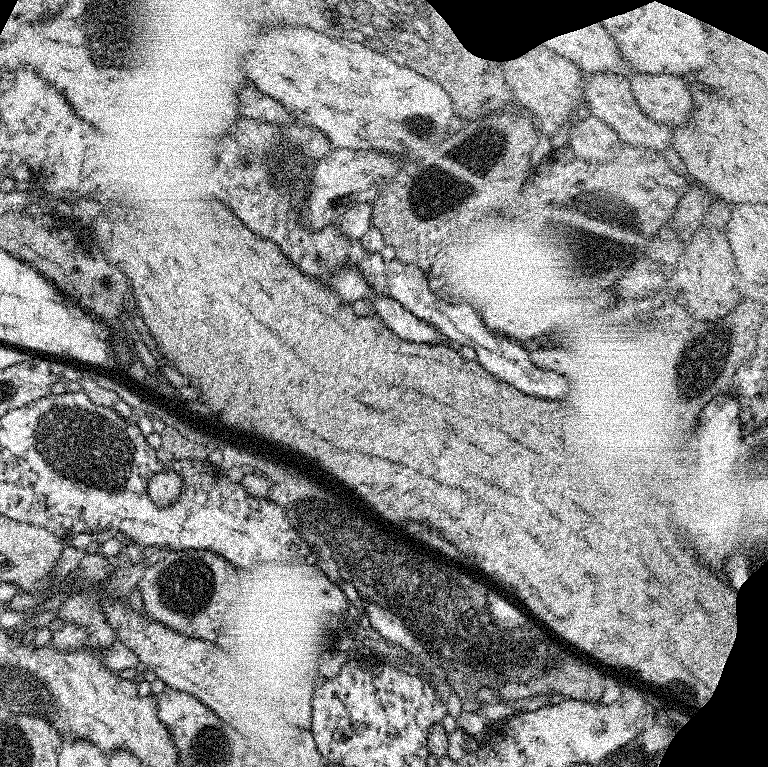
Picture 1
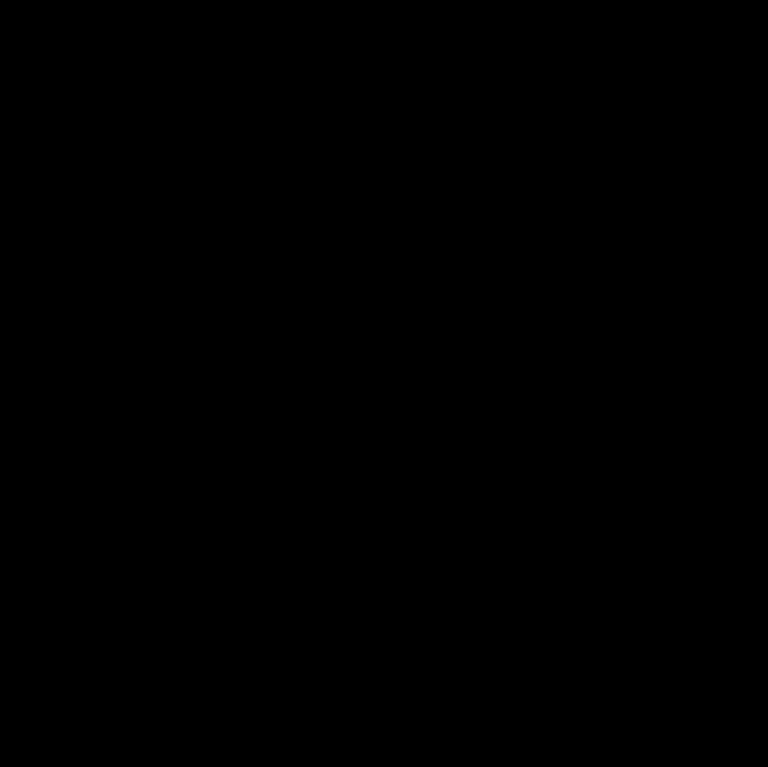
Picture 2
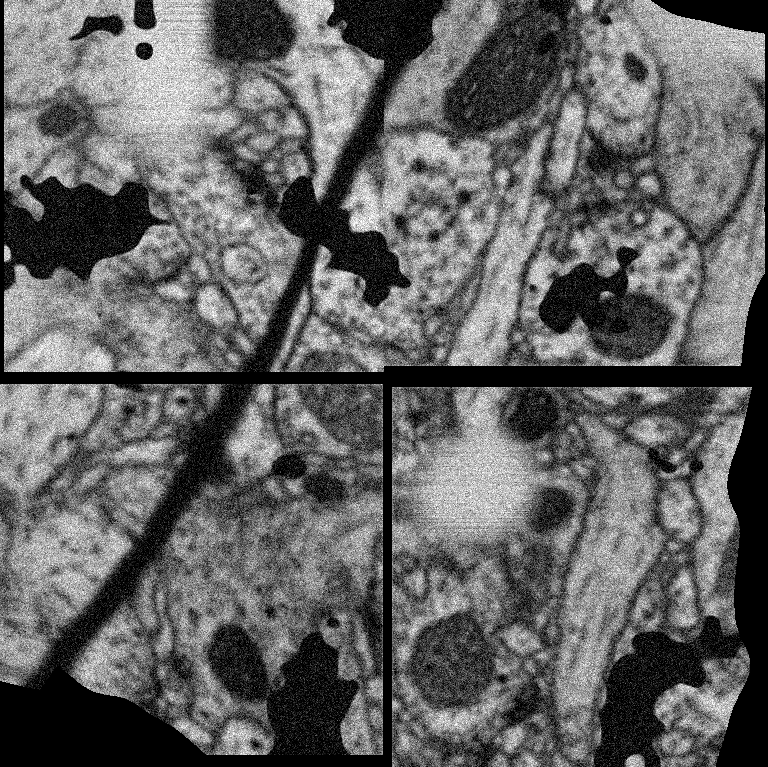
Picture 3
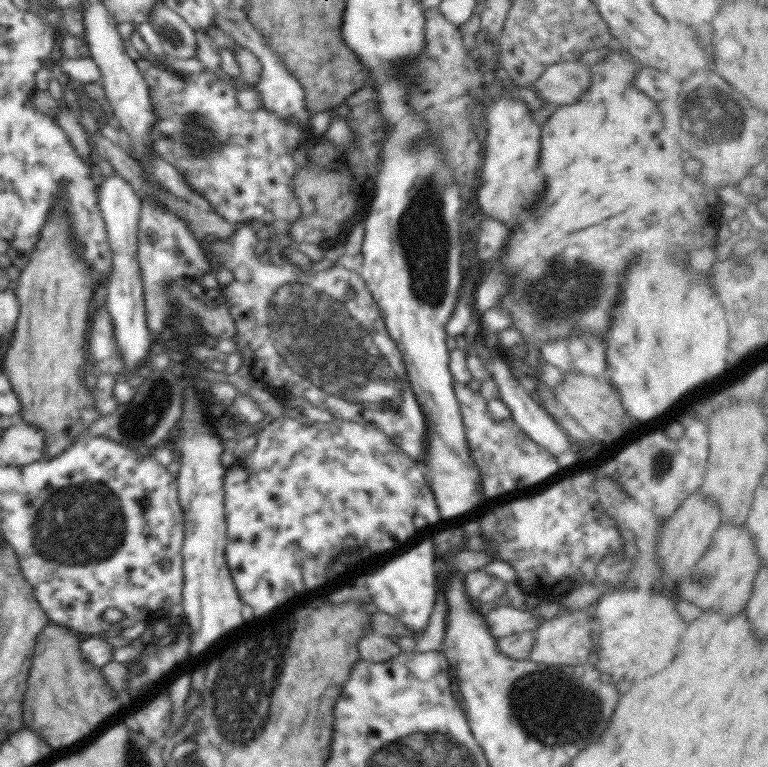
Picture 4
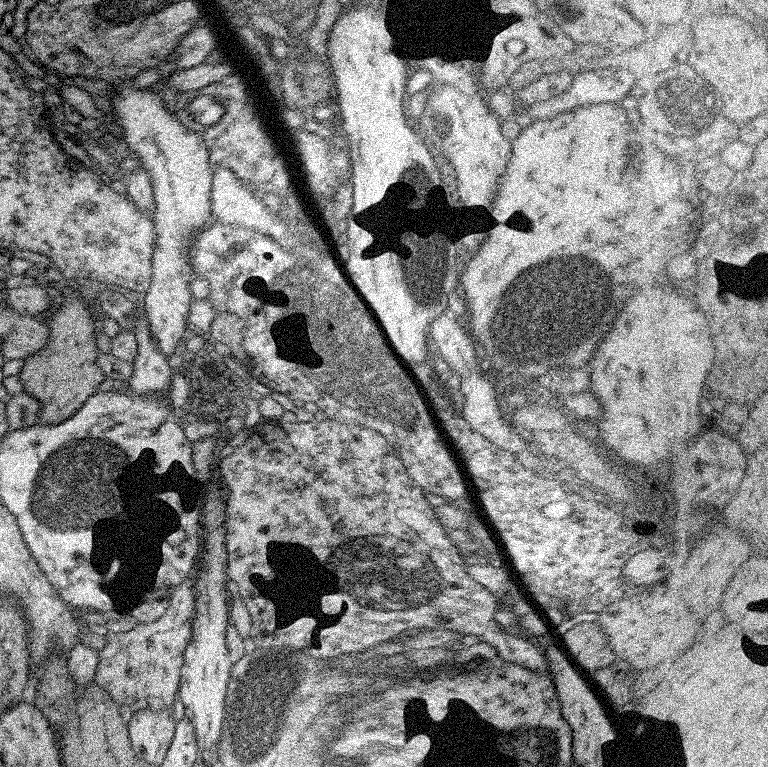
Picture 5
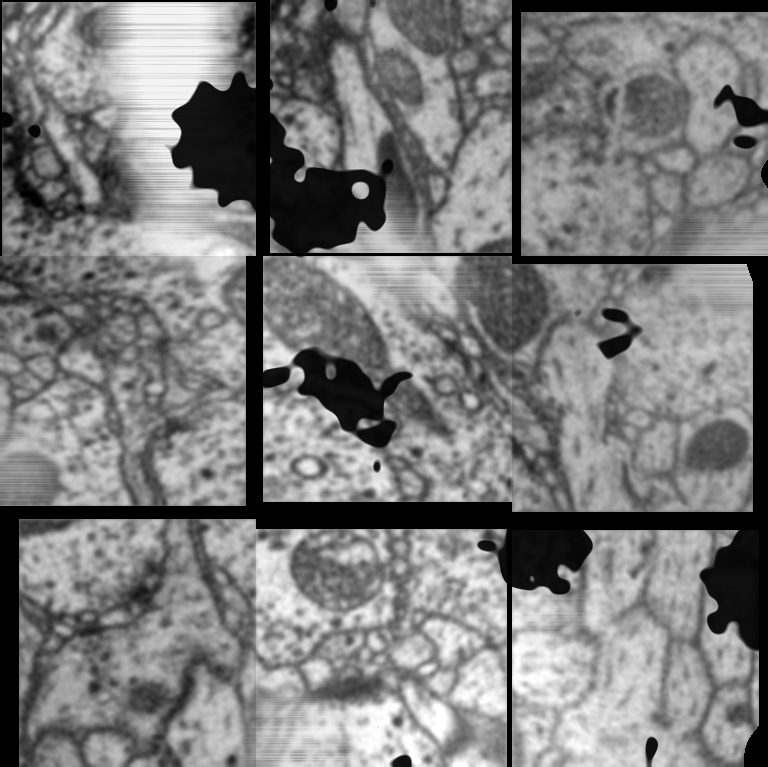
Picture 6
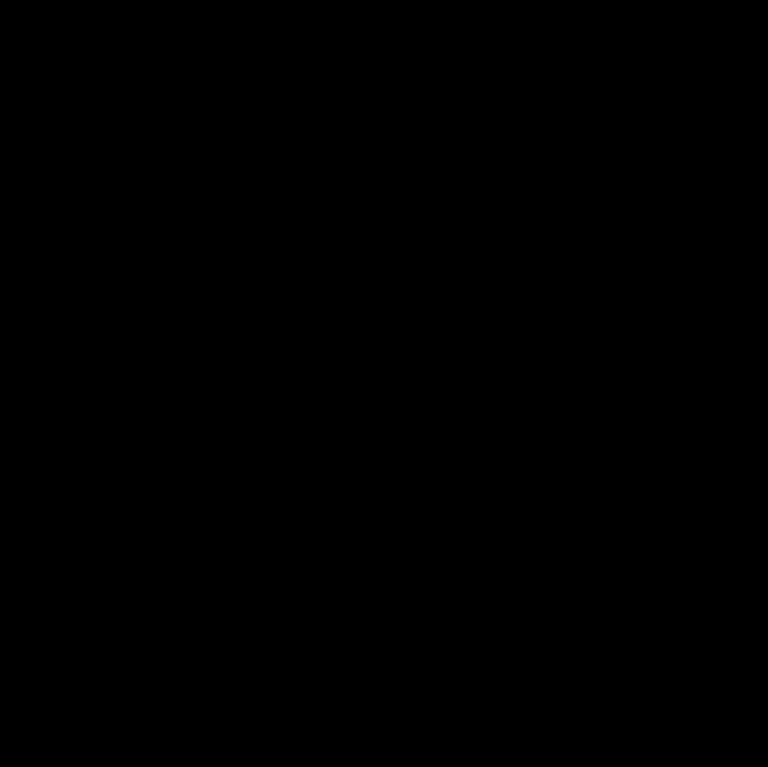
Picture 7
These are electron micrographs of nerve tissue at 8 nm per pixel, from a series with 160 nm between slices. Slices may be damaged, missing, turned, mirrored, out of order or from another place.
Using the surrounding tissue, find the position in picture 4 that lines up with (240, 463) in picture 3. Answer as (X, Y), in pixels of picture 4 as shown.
(398, 253)

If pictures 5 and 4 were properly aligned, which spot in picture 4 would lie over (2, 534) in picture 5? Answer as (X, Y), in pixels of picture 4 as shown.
(1, 566)

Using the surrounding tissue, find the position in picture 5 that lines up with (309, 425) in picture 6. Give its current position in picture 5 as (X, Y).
(332, 450)

